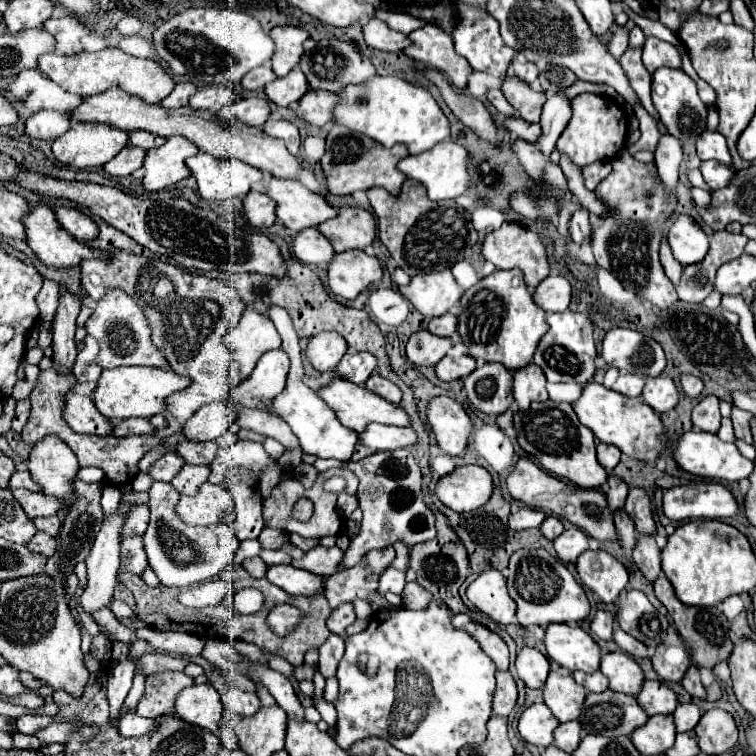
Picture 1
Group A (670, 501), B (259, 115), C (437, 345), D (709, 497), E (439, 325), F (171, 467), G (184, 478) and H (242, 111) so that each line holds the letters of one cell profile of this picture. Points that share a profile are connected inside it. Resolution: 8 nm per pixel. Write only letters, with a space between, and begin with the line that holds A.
A D
B H
C
E
F
G

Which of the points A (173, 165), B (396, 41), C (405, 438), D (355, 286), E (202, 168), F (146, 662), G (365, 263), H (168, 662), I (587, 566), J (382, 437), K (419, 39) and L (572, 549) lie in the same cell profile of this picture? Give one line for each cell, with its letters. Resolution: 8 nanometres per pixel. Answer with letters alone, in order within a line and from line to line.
A
B
C J
D G
E
F H
I
K
L

